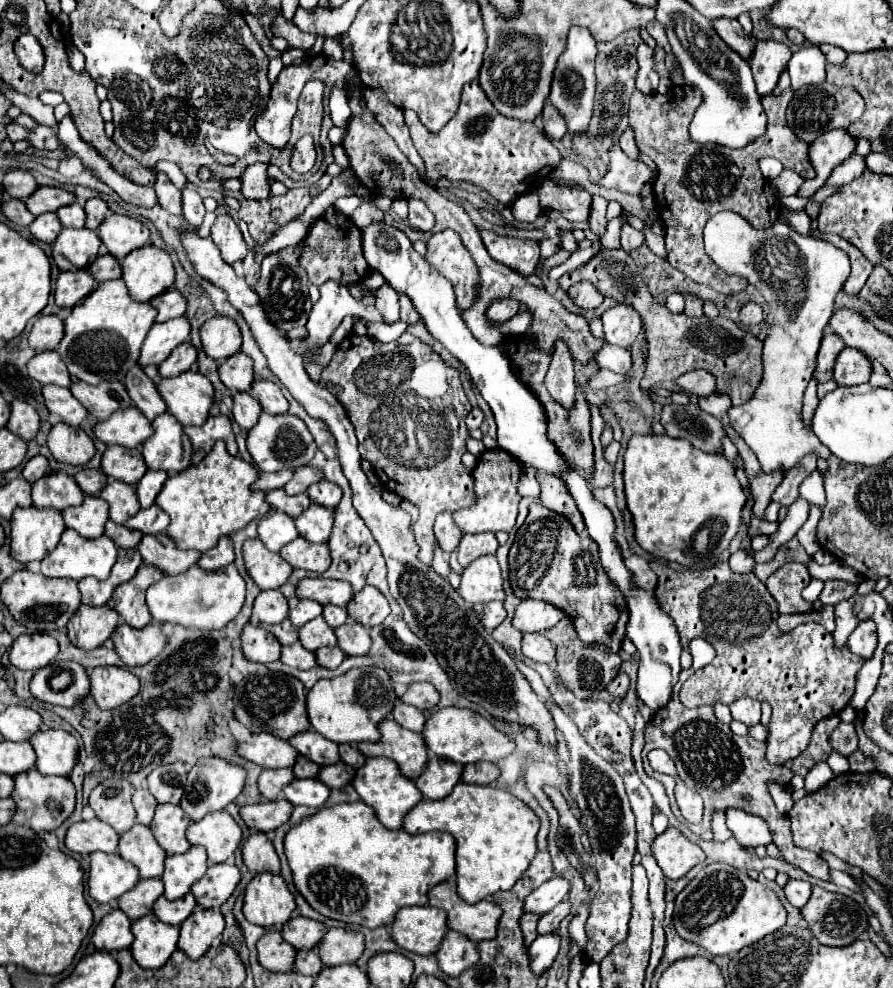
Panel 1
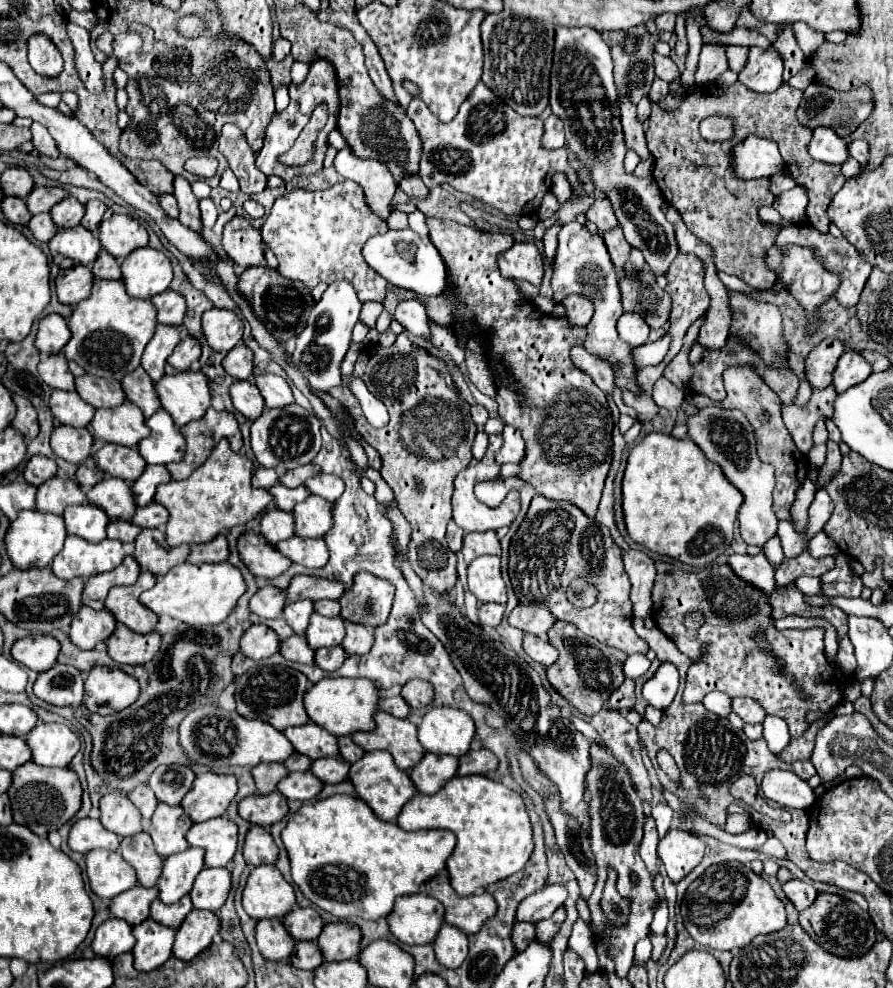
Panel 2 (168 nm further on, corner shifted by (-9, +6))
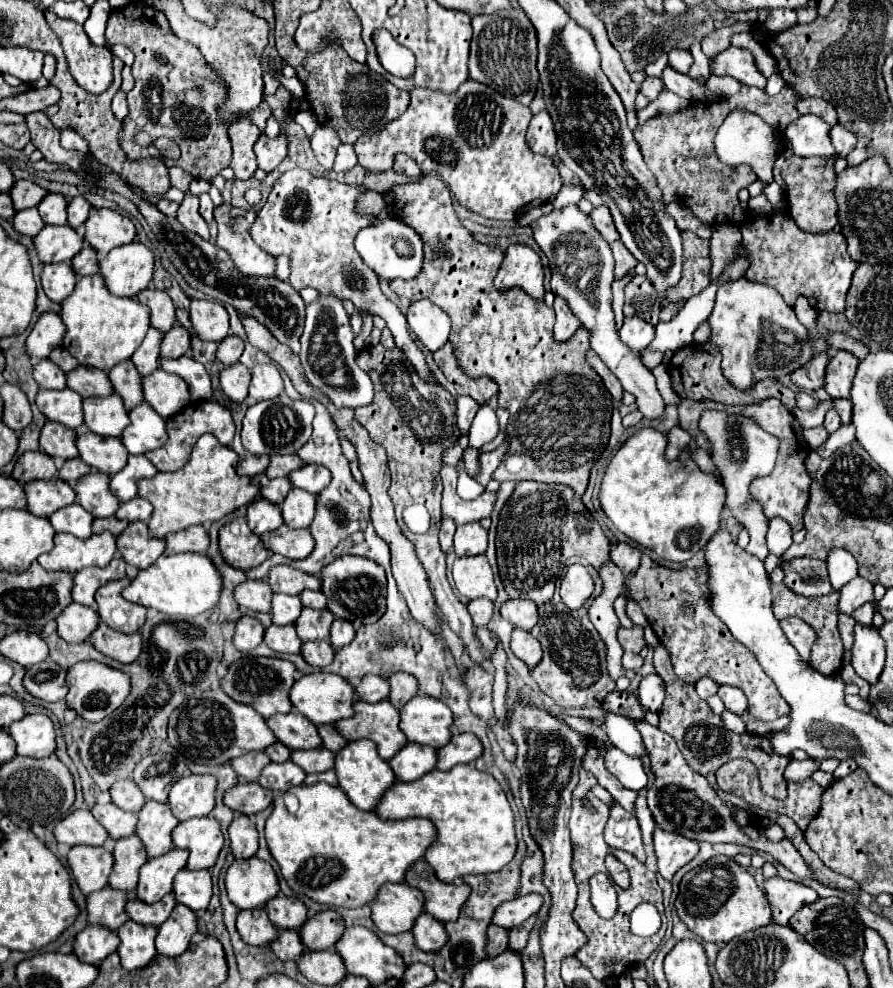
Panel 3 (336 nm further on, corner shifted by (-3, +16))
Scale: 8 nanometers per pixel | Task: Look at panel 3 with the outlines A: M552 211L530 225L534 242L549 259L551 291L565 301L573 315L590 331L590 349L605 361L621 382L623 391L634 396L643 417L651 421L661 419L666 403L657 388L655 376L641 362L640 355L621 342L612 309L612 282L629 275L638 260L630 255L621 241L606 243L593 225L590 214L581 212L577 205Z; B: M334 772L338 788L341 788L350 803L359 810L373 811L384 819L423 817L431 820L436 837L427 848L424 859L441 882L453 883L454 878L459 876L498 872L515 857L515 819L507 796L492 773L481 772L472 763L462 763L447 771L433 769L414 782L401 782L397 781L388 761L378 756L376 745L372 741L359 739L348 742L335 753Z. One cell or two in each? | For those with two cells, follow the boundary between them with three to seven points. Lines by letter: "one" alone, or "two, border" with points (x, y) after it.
A: two, border (610, 243), (613, 261), (614, 278)
B: two, border (396, 781), (378, 798), (373, 810)

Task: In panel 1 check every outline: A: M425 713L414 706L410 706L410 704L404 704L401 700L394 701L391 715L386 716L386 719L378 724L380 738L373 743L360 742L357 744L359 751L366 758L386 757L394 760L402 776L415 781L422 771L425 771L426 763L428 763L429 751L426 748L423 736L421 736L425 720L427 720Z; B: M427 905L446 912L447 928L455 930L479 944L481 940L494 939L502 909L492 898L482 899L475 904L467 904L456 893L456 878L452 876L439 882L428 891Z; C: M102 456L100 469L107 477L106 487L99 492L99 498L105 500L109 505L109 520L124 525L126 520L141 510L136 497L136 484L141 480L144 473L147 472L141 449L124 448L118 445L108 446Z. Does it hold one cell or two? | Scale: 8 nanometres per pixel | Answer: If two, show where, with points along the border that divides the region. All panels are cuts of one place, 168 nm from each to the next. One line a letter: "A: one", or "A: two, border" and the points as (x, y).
A: two, border (390, 716), (407, 729), (420, 733)
B: one
C: two, border (107, 479), (113, 478), (135, 486)

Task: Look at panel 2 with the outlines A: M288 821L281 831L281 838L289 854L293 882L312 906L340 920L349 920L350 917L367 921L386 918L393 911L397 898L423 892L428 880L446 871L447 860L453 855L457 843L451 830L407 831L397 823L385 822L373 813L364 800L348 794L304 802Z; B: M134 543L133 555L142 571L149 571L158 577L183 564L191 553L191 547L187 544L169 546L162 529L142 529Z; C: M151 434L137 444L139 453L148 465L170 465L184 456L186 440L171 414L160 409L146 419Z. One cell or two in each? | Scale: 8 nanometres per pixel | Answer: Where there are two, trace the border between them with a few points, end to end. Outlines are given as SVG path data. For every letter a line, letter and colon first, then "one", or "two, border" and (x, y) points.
A: one
B: one
C: one

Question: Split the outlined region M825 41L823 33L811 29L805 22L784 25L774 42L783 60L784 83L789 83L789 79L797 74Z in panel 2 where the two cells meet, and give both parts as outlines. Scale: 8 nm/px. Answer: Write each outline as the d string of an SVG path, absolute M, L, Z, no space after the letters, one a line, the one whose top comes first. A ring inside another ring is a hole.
M799 21L792 24L793 32L797 43L804 52L806 59L811 58L815 55L820 46L824 44L826 39L823 33L817 32L805 22Z
M784 25L781 33L774 42L776 49L779 51L784 65L784 74L782 79L784 83L789 83L789 79L797 74L804 64L806 64L806 56L802 52L799 43L797 43L792 25Z

